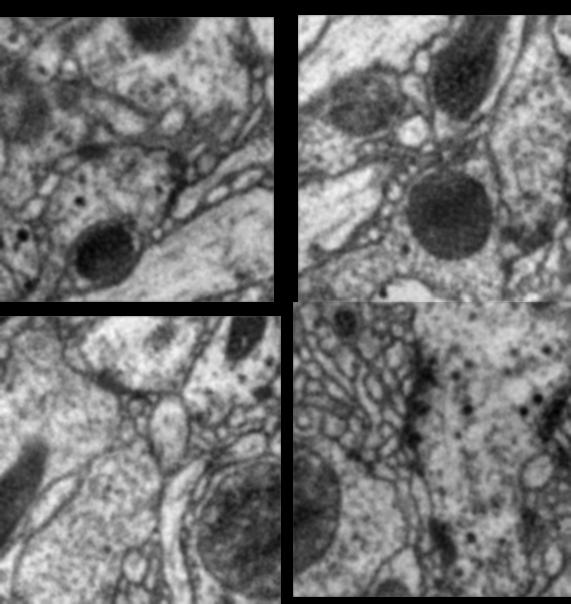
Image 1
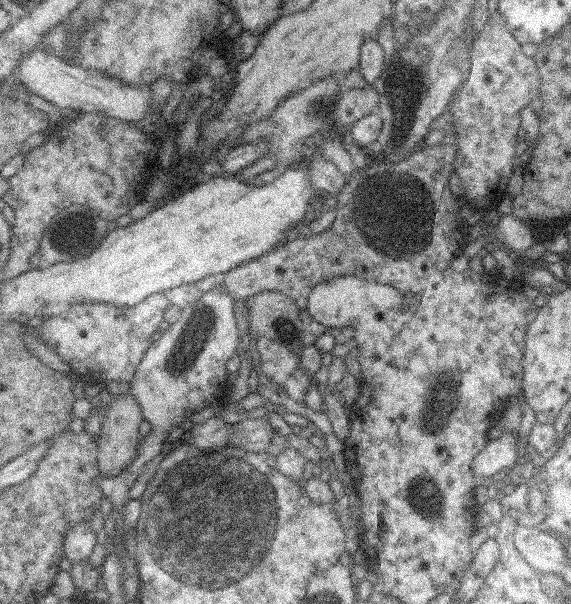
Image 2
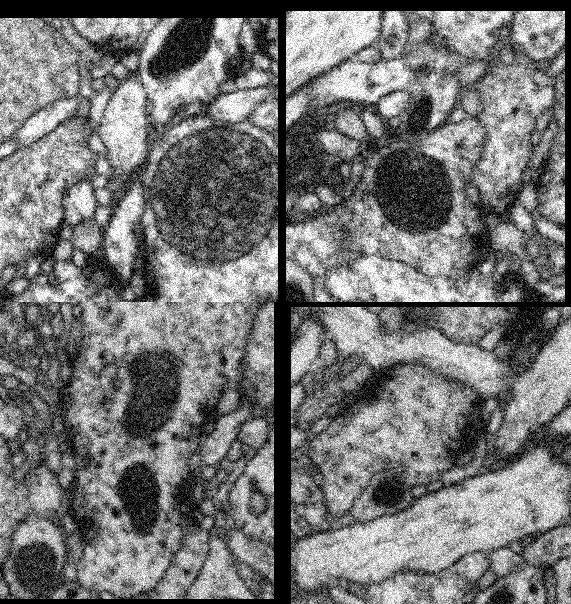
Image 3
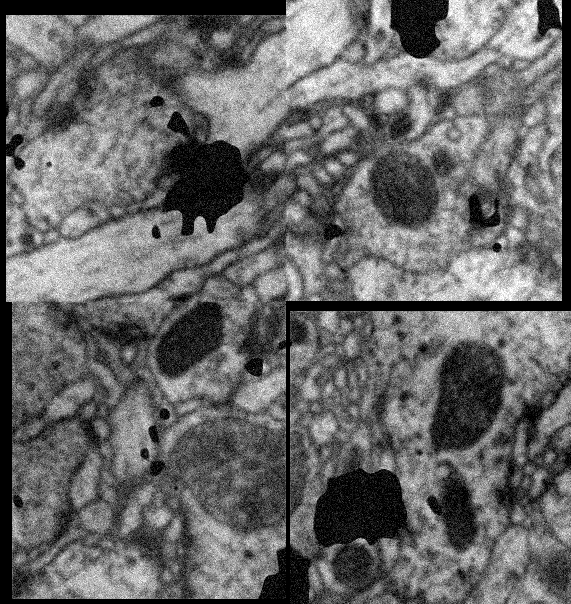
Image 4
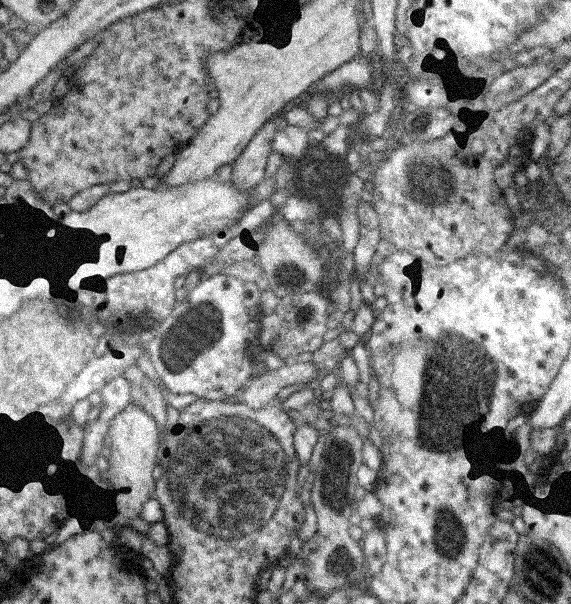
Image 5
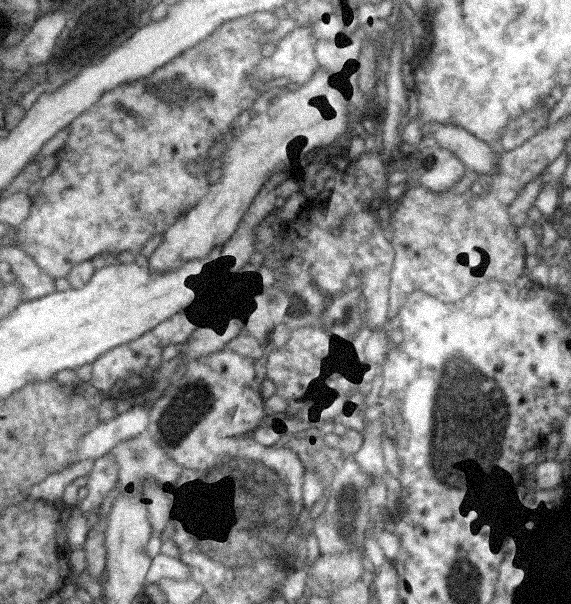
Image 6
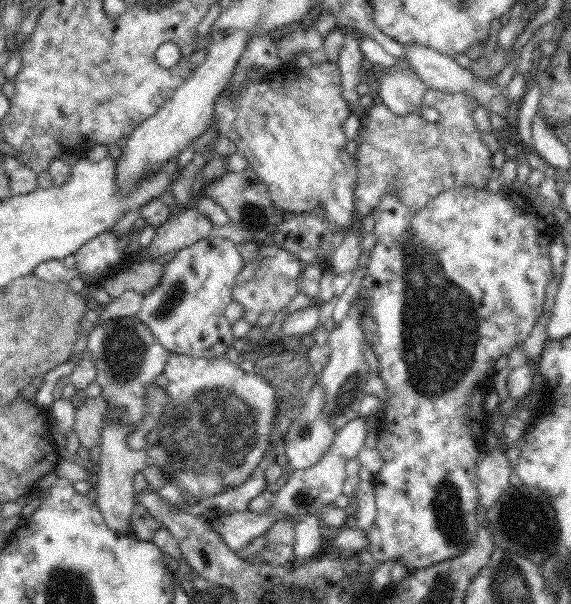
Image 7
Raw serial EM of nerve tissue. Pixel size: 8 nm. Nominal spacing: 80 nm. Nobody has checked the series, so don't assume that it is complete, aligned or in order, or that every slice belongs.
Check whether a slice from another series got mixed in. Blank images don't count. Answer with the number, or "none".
none

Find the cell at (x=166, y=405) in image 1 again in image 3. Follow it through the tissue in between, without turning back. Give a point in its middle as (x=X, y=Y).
(x=124, y=131)

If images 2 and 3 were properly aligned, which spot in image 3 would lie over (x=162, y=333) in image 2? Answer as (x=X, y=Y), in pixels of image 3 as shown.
(x=470, y=597)

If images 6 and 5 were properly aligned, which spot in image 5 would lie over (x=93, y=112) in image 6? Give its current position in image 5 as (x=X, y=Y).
(x=101, y=38)

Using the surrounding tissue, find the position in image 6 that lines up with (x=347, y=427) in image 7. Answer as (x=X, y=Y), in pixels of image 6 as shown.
(x=374, y=512)

